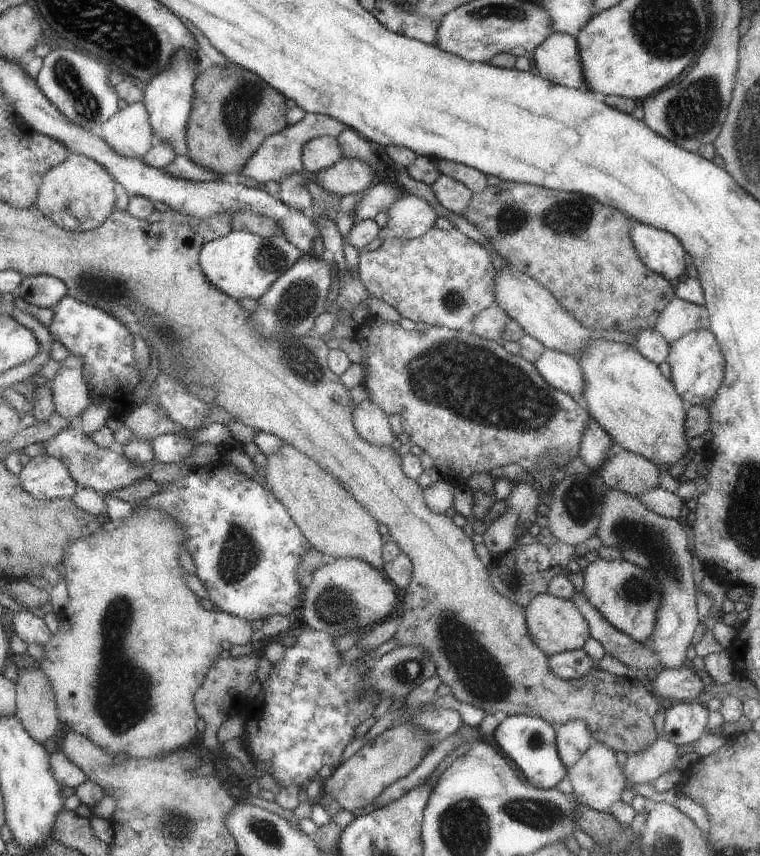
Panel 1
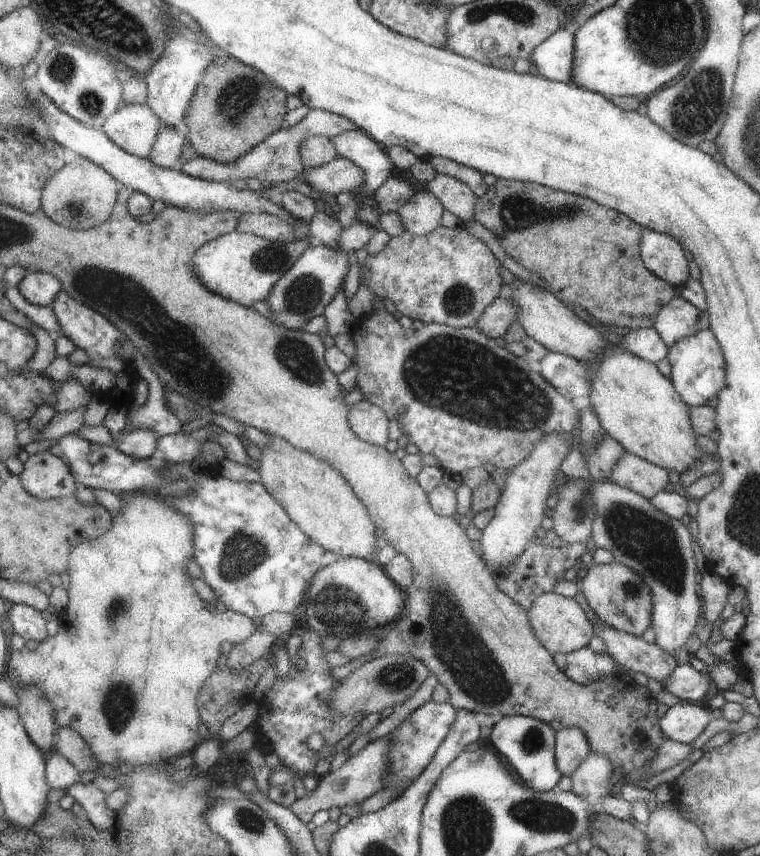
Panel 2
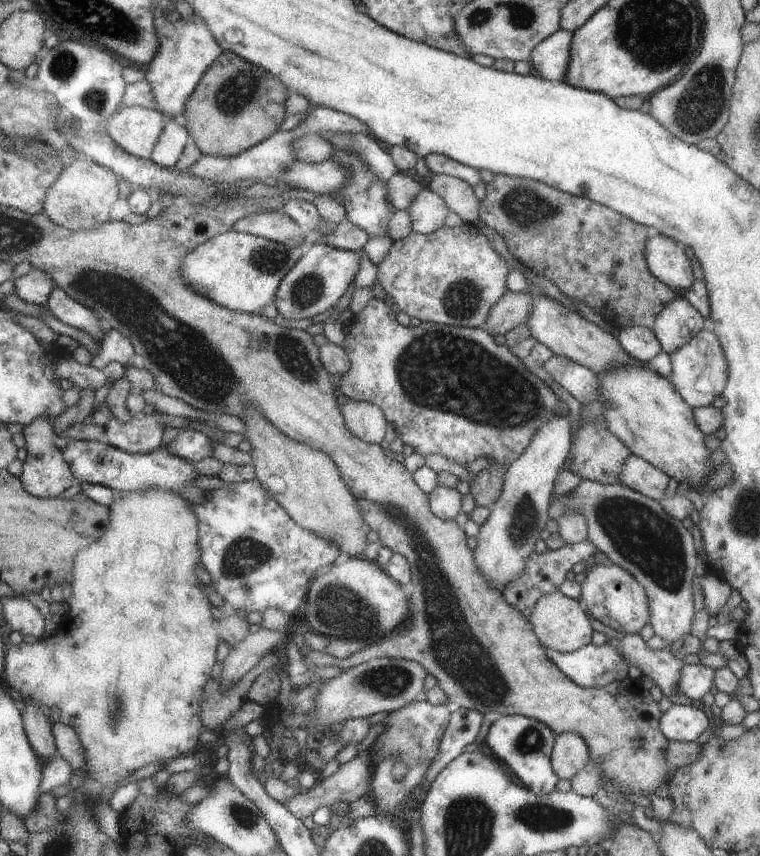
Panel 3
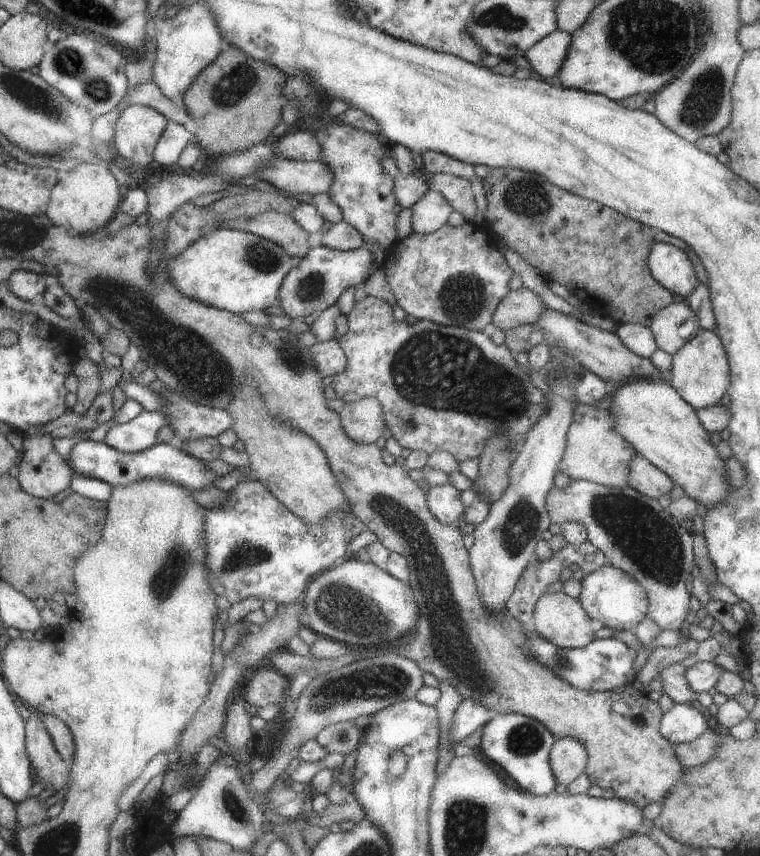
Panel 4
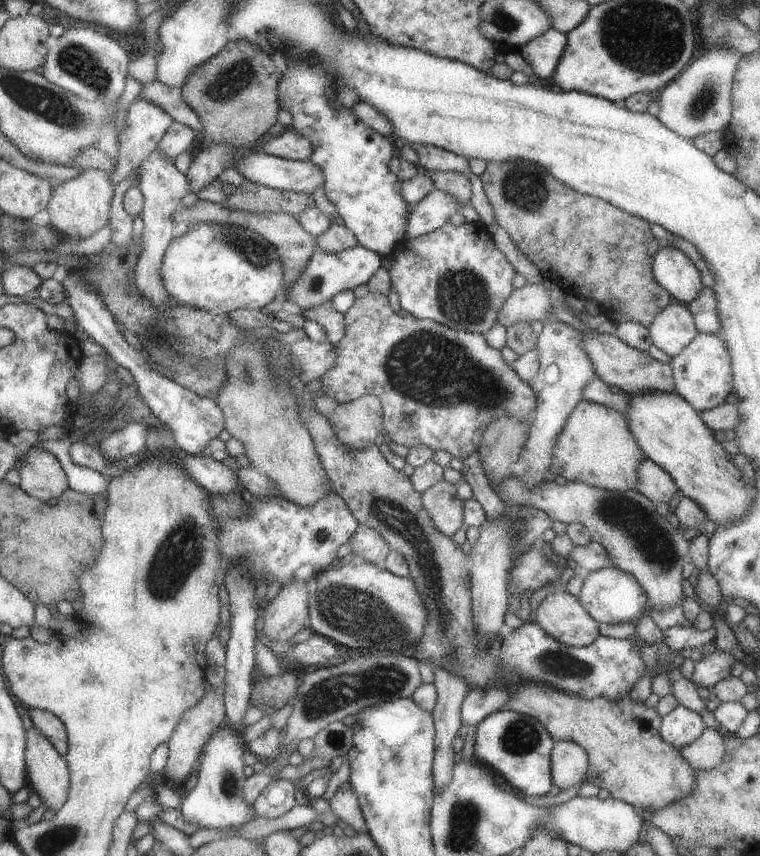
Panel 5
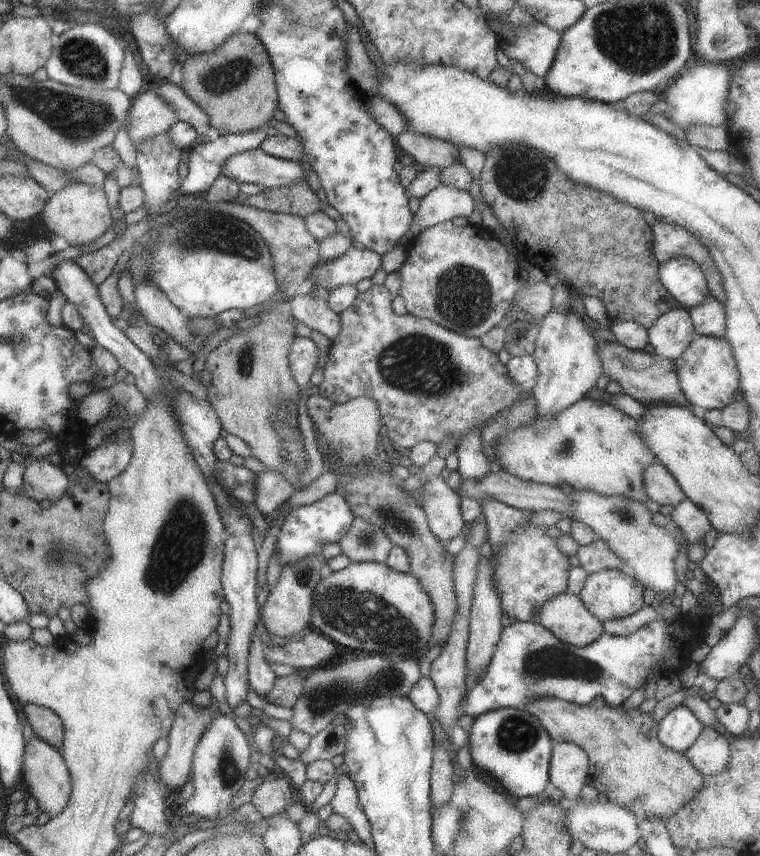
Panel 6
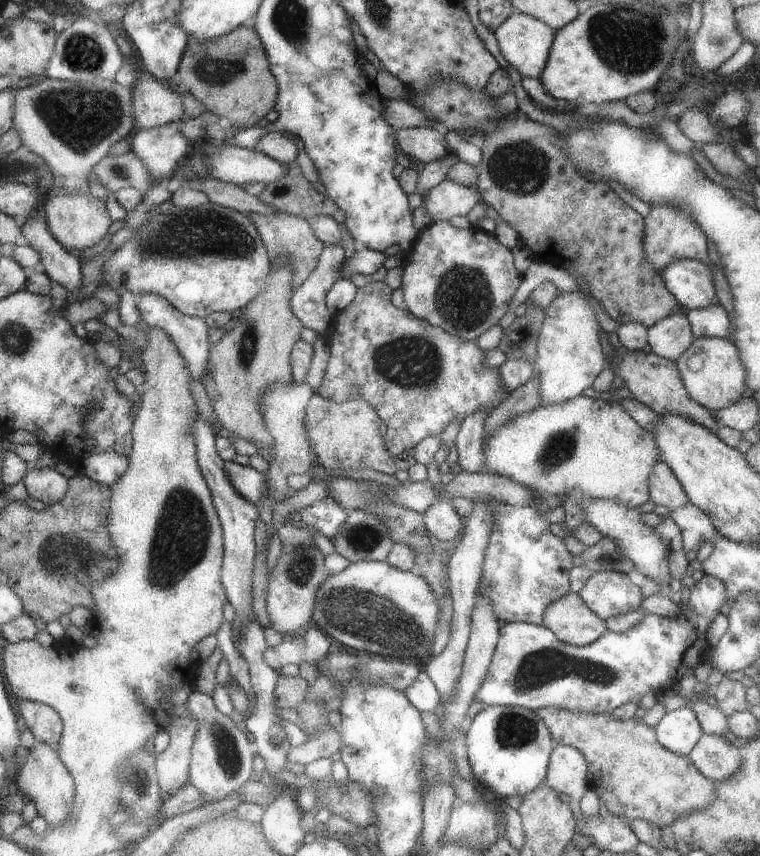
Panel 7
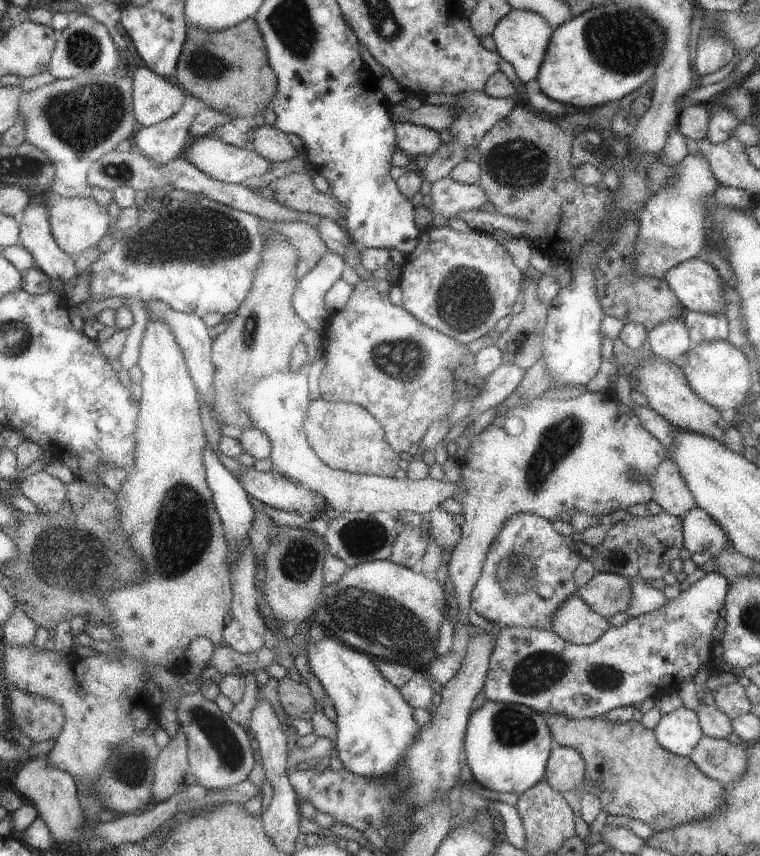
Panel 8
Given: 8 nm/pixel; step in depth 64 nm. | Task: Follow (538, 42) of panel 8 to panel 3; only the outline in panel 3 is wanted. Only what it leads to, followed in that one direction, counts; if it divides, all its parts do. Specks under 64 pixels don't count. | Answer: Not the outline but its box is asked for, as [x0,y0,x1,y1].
[527,28,572,80]

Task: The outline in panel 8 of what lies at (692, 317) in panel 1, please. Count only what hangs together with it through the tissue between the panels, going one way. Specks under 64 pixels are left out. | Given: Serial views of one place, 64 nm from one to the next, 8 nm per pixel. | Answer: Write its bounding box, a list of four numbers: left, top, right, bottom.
[646,317,691,361]

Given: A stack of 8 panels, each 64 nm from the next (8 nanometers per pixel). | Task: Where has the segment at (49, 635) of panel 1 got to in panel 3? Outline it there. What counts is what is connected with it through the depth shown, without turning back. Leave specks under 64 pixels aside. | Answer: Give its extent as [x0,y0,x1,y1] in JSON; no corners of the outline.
[3,597,45,640]

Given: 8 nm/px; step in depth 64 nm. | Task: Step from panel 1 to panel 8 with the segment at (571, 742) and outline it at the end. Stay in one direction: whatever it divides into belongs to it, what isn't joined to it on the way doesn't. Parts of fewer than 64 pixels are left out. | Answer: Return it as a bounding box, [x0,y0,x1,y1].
[542,745,586,794]

